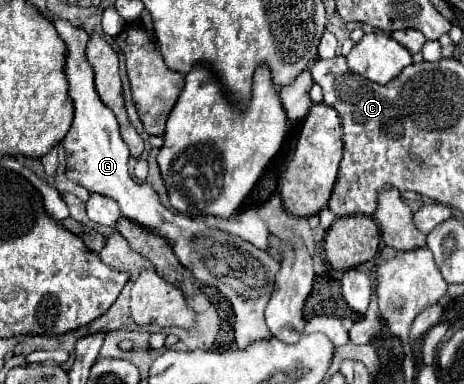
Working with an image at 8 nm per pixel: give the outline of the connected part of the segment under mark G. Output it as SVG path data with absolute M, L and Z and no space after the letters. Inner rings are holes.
M54 18L54 26L68 46L66 76L70 84L70 98L74 100L74 122L66 138L60 142L66 152L66 176L90 192L114 198L126 218L170 240L174 254L188 270L192 270L194 278L200 284L216 286L228 298L234 310L234 344L238 348L246 348L254 340L270 338L270 330L264 322L264 308L270 300L274 276L280 268L278 260L244 242L242 238L204 226L204 222L198 218L186 218L168 212L160 202L160 194L150 182L134 182L134 178L128 174L128 148L118 134L116 116L110 112L110 108L106 108L106 104L100 102L100 96L94 88L94 68L86 60L86 30L76 28L60 18Z

